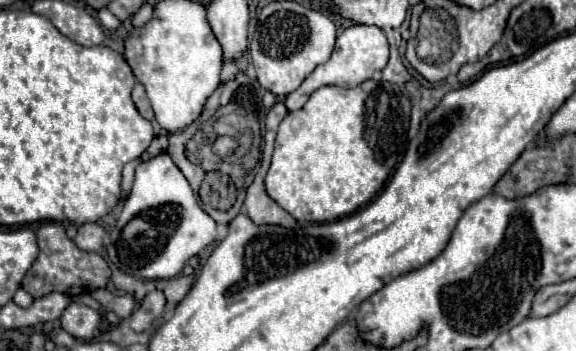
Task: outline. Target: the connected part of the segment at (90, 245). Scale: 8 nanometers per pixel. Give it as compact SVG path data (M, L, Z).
M86 223L86 225L78 227L78 235L76 235L74 243L84 251L100 253L102 237L104 237L104 229L98 223Z

